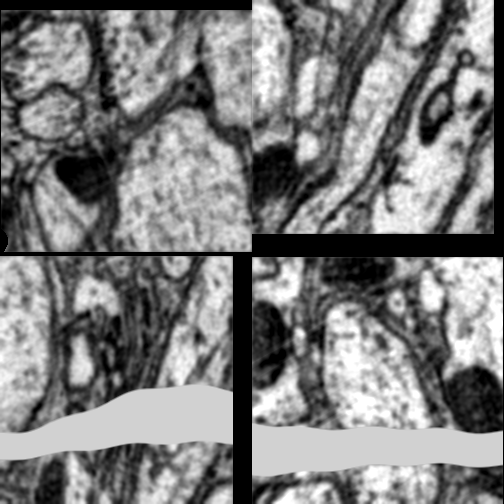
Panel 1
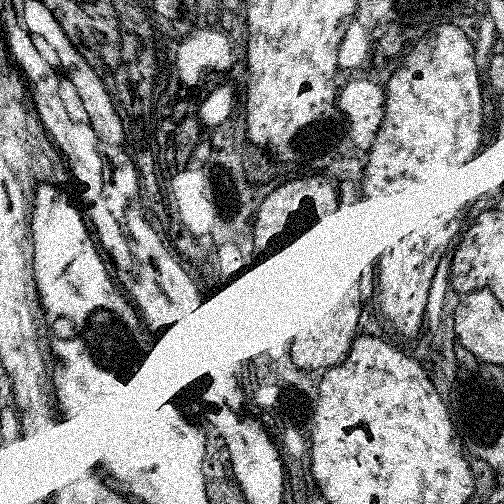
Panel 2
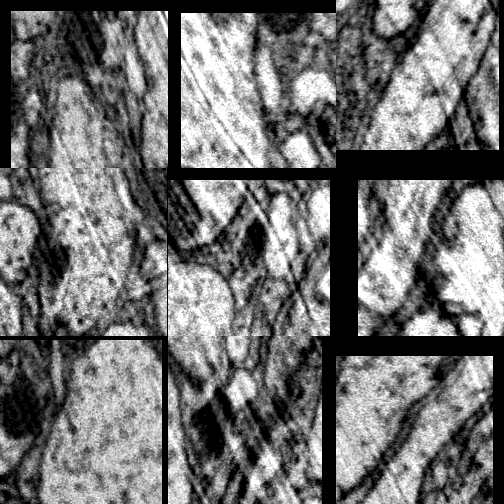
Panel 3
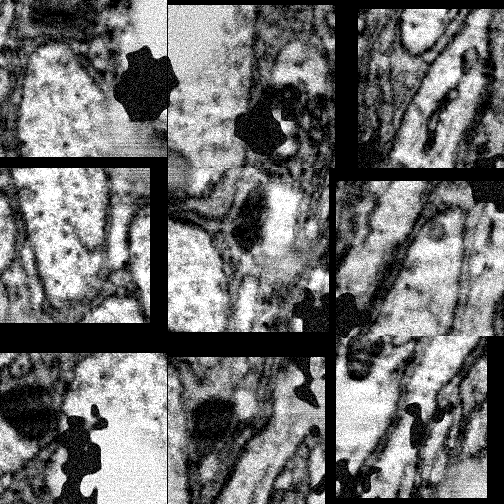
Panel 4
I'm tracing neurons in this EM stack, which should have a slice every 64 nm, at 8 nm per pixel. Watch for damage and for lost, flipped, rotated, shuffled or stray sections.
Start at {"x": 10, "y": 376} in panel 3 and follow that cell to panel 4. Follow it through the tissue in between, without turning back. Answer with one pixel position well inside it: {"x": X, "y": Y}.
{"x": 19, "y": 366}

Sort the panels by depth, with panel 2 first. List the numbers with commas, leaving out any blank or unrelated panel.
2, 4, 1, 3

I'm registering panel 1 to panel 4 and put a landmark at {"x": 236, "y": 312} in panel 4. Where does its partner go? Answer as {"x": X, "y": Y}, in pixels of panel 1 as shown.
{"x": 298, "y": 63}

